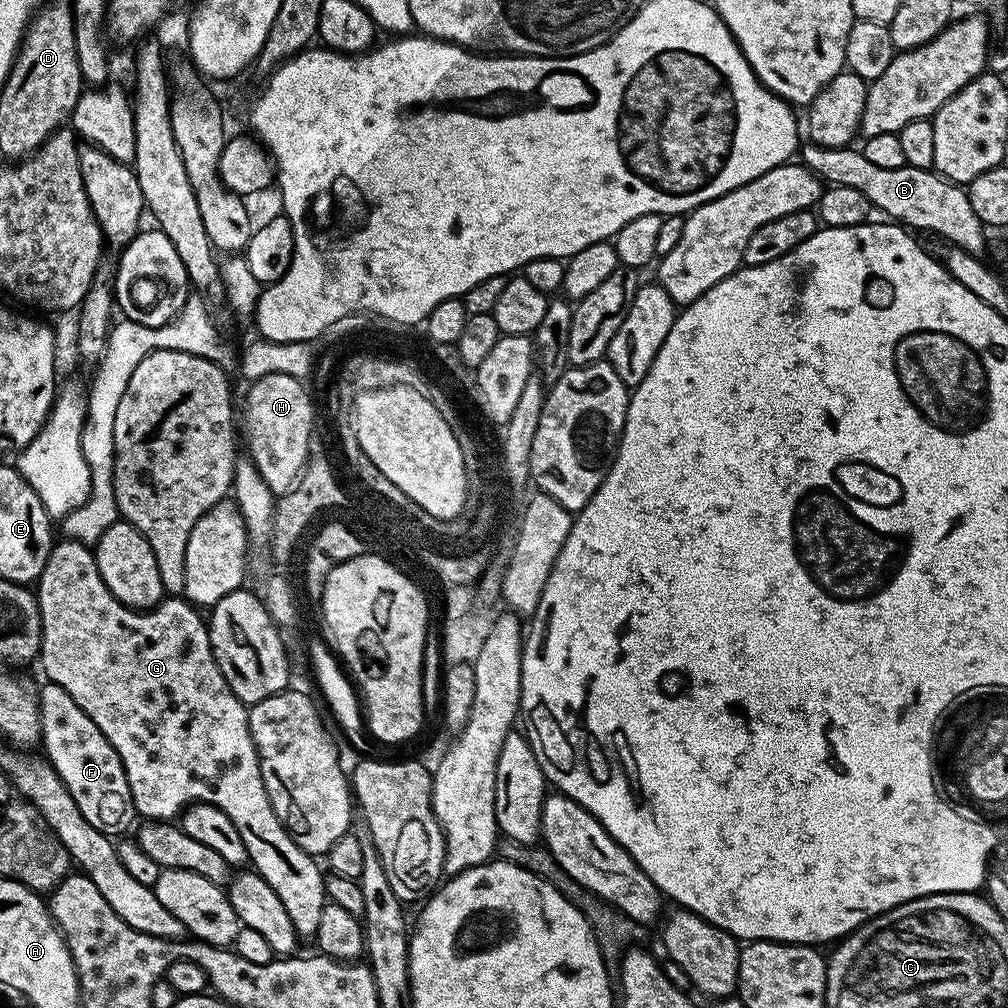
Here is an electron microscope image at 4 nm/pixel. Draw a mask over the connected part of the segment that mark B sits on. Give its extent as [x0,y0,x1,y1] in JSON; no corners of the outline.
[802,142,987,255]

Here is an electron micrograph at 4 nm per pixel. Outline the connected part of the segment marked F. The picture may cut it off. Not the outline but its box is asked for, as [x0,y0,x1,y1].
[39,682,137,838]

